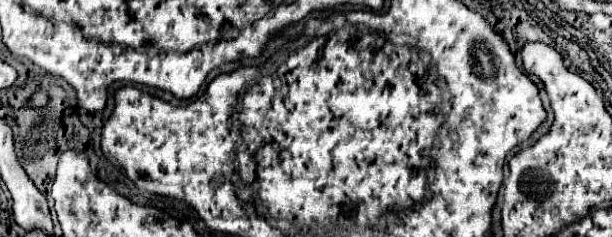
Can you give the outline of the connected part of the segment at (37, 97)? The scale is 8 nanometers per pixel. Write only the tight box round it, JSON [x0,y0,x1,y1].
[26,90,48,108]

